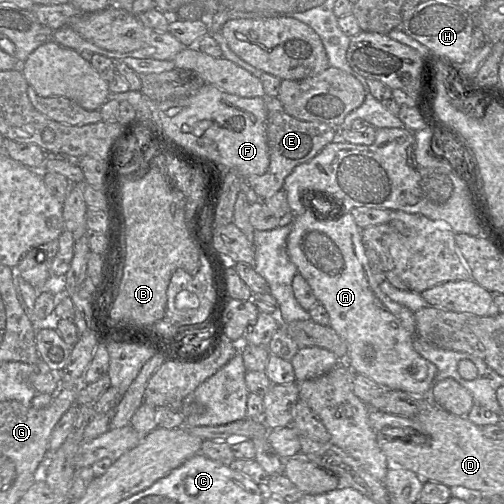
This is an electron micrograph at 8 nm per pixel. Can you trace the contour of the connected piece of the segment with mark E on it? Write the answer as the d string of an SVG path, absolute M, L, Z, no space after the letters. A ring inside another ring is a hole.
M266 95L264 102L270 165L263 175L252 175L246 178L261 201L283 189L285 178L296 166L313 159L327 144L334 142L337 138L336 128L328 124L303 121L290 116L278 97Z

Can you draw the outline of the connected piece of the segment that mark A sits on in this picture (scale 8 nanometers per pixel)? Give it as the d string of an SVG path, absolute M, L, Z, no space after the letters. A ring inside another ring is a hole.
M308 196L304 200L303 197L302 205L304 212L296 215L291 223L287 252L298 273L310 285L318 303L327 310L329 326L345 342L346 364L354 373L368 377L384 389L403 391L415 397L427 397L434 385L437 368L418 354L413 347L416 338L414 312L391 300L381 291L380 285L375 280L362 241L362 229L358 227L350 212L337 214L335 206L328 198Z

